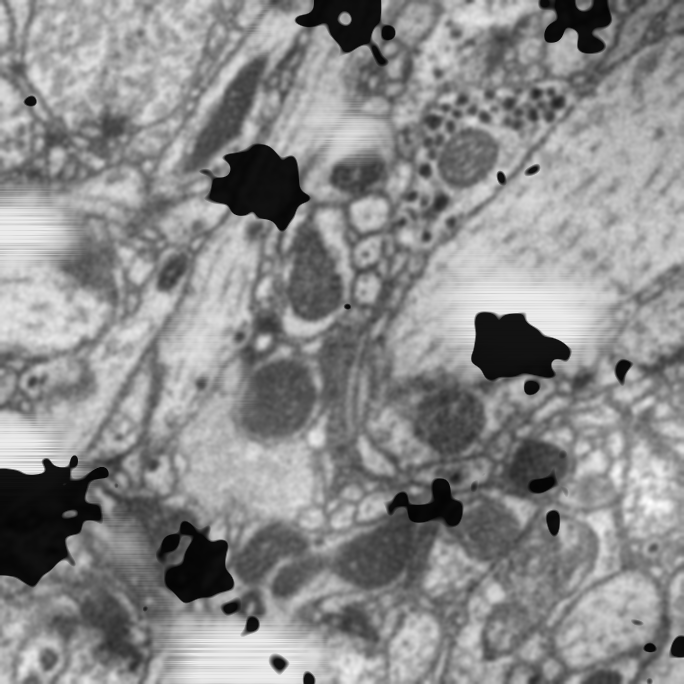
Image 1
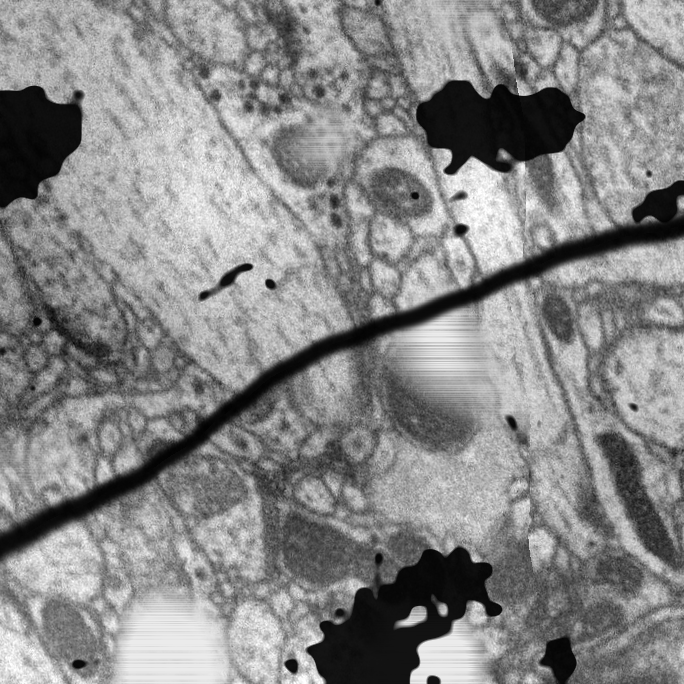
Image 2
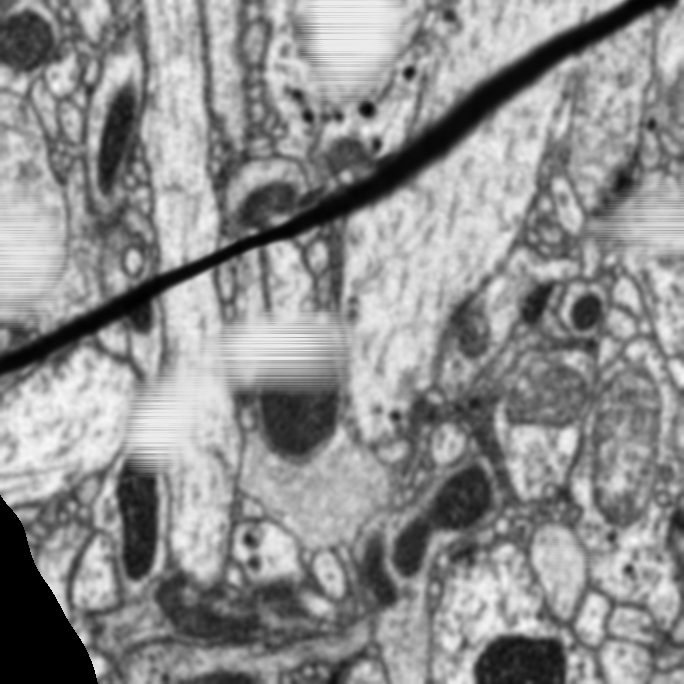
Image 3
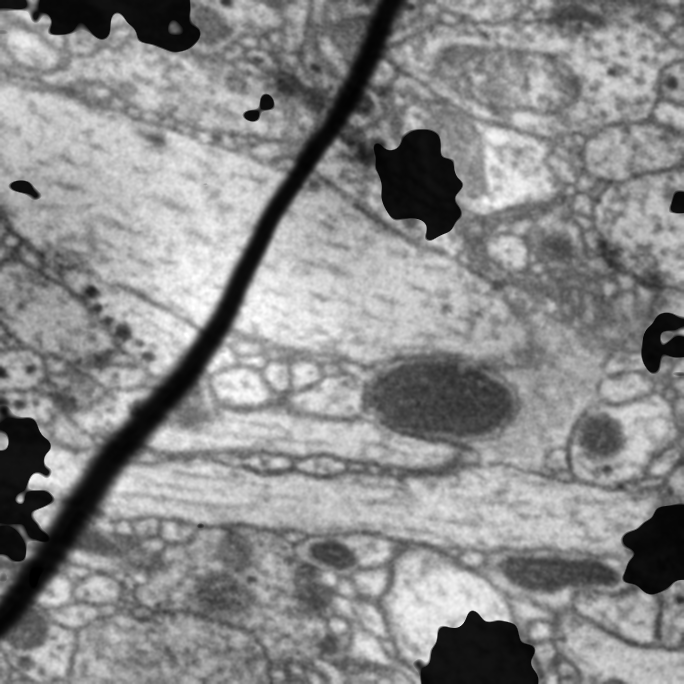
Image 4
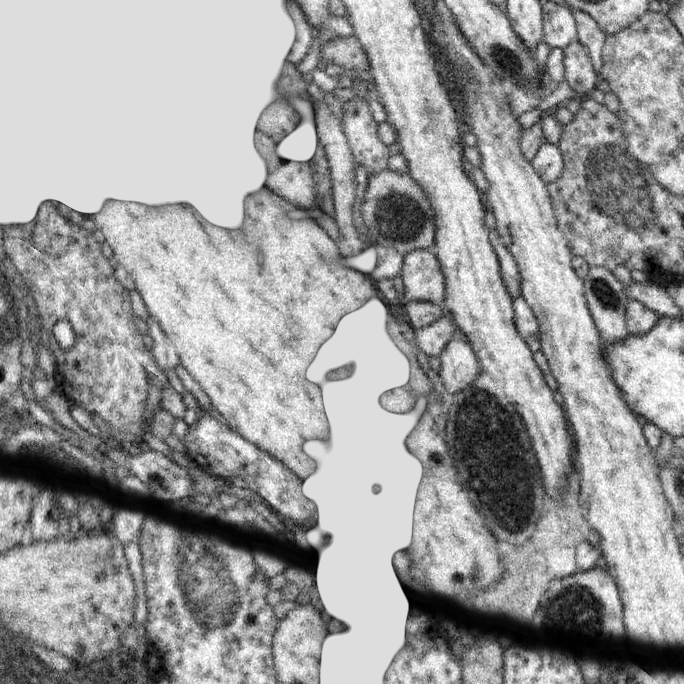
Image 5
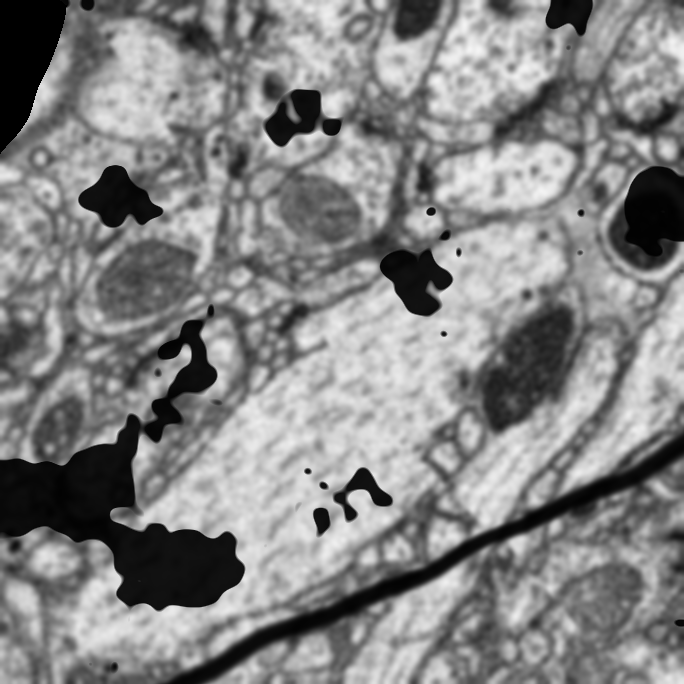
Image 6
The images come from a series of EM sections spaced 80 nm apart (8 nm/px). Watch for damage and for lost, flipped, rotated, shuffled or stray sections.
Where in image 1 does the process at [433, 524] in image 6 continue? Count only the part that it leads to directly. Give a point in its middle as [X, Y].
[370, 213]

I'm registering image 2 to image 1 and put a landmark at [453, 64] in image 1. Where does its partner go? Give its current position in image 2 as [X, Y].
[328, 66]

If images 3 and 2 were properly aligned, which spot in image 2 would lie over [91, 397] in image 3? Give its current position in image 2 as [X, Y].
[637, 370]

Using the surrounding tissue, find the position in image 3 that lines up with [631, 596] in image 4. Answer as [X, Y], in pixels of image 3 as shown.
[121, 585]

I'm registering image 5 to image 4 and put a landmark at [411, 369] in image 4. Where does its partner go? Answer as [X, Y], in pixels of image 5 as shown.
[456, 445]

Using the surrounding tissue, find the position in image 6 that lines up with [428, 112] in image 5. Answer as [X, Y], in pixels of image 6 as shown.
[399, 669]

